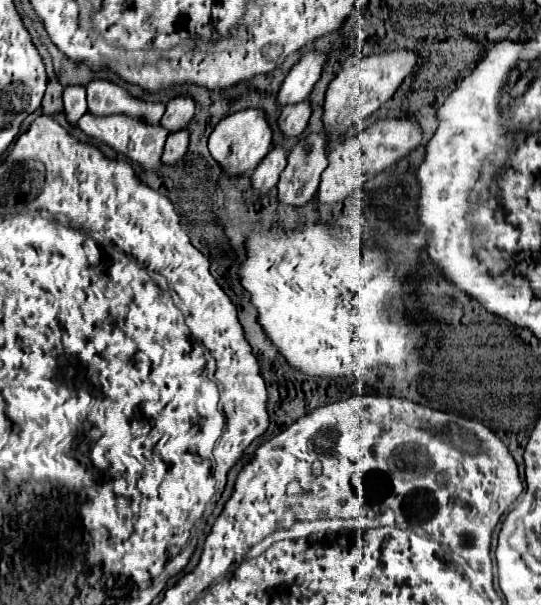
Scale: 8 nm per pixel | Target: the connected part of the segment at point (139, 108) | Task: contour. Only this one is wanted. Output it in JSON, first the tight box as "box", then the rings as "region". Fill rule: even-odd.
{"box":[86,80,164,124],"region":[[[106,80],[90,82],[86,86],[86,94],[88,94],[88,112],[92,116],[124,114],[124,116],[142,118],[148,124],[158,124],[164,114],[164,104],[134,100],[124,88]]]}

